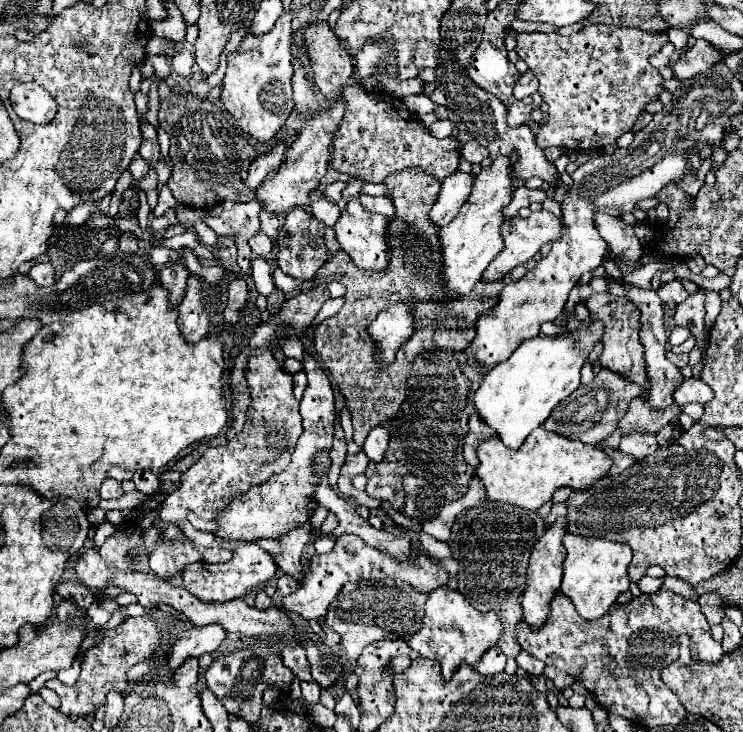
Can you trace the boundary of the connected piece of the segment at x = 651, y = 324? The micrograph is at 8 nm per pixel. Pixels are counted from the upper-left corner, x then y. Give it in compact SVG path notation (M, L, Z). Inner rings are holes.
M632 286L628 292L626 292L626 298L636 304L636 308L640 308L640 340L642 340L642 346L644 346L644 360L646 360L646 376L650 380L650 392L648 392L648 402L652 404L652 408L656 410L664 410L664 408L670 408L674 404L672 400L672 392L674 388L682 382L682 374L680 370L670 364L666 360L666 330L664 330L664 324L662 324L662 300L658 298L656 292L652 290L640 290L636 286Z

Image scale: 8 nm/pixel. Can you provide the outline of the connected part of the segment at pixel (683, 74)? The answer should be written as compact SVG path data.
M696 40L696 44L686 48L678 58L678 62L672 64L672 72L676 80L686 80L696 74L708 72L720 60L722 60L720 52L716 52L706 40Z

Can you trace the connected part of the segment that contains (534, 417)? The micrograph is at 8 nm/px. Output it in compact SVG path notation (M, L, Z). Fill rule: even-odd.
M584 320L584 328L570 336L536 336L524 340L514 354L500 366L486 372L480 388L474 392L474 410L488 424L504 446L516 450L526 436L544 424L554 406L568 398L580 386L580 368L588 352L602 338L602 322Z

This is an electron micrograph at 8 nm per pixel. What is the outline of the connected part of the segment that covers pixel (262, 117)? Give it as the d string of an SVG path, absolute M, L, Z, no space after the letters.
M293 12L283 13L268 34L246 36L236 52L228 56L228 70L222 86L222 108L230 112L236 128L256 142L270 142L290 116L292 102L292 22Z

